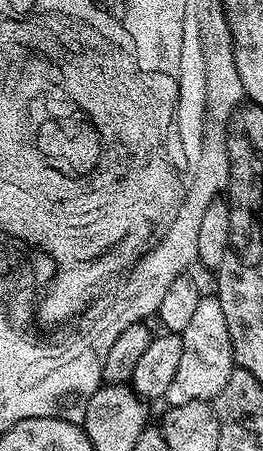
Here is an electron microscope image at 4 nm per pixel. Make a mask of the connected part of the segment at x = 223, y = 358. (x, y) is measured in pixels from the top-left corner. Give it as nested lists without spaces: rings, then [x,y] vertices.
[[[209,293],[195,305],[195,314],[185,331],[180,332],[183,354],[179,356],[179,369],[175,369],[175,377],[171,385],[167,385],[167,393],[163,396],[169,407],[187,405],[187,401],[203,401],[209,403],[216,400],[217,394],[227,385],[234,369],[233,345],[227,327],[227,317],[223,315],[223,305],[216,294]]]

